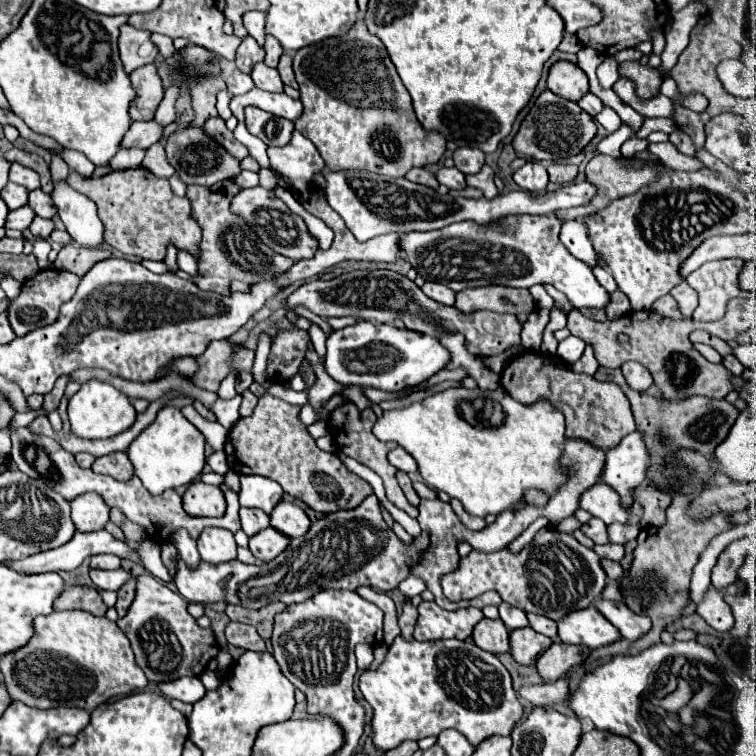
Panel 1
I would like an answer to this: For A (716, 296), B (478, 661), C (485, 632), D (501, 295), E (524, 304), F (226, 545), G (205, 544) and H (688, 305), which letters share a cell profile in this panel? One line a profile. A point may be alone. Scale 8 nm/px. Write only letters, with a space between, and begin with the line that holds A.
A
B
C
D E
F G
H

